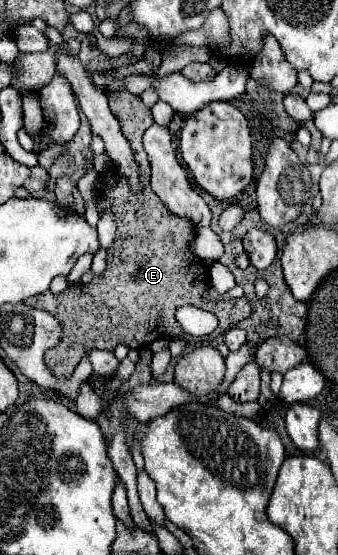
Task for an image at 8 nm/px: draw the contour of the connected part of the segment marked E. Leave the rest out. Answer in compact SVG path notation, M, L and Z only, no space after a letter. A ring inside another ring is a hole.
M110 94L108 102L136 156L140 168L140 192L130 190L128 178L116 166L110 166L100 174L96 206L100 214L112 212L116 222L116 238L106 250L106 270L100 276L94 276L90 284L72 284L60 294L44 292L26 300L28 306L56 316L64 328L60 344L44 354L46 366L60 378L74 372L82 358L82 350L114 350L118 344L140 350L166 336L168 340L182 338L182 328L176 322L174 312L184 304L210 310L218 316L220 324L206 340L216 340L250 314L250 302L204 298L210 290L208 266L192 254L196 226L188 218L168 212L166 204L150 190L150 165L142 145L144 130L154 124L150 110L132 94Z

